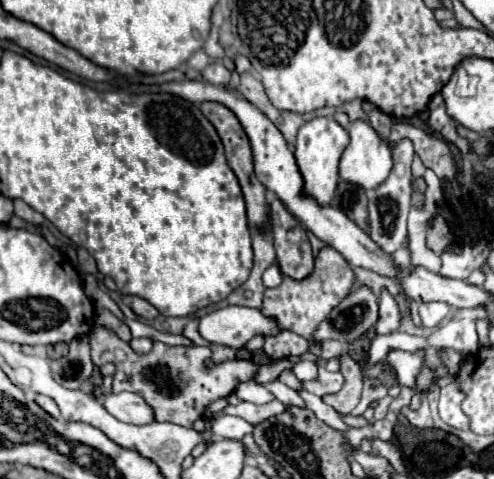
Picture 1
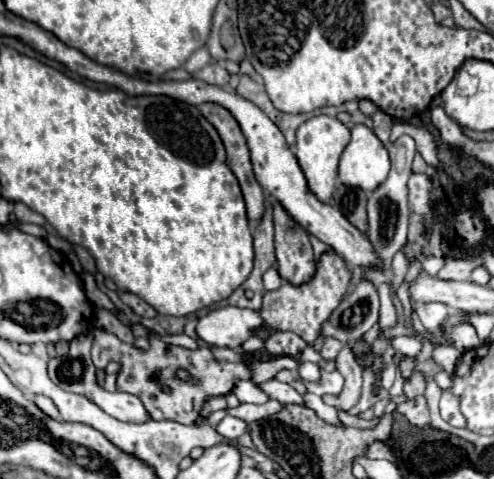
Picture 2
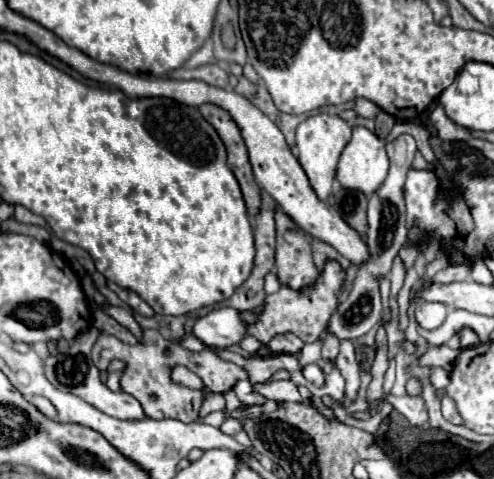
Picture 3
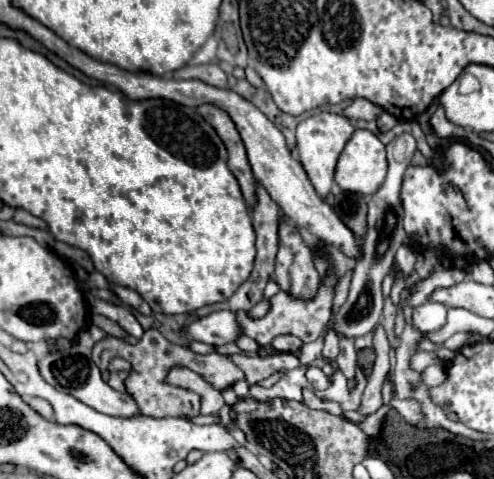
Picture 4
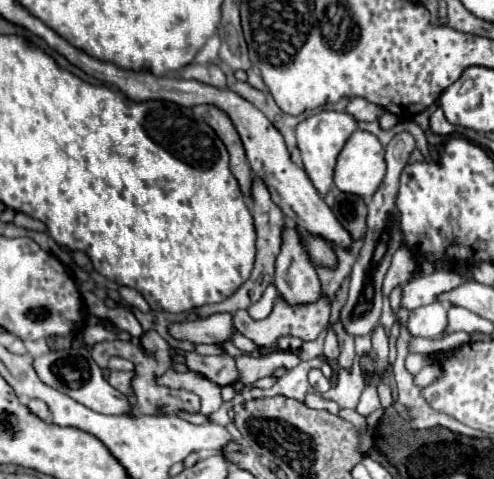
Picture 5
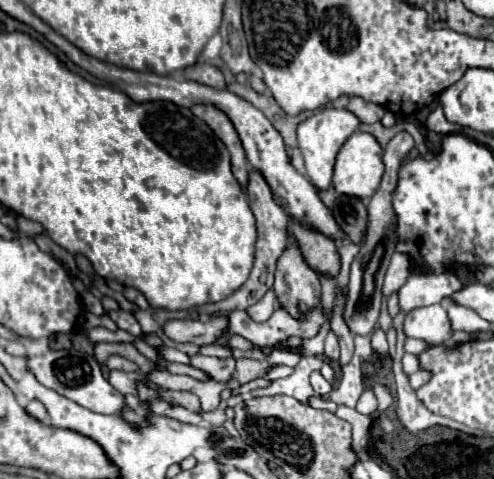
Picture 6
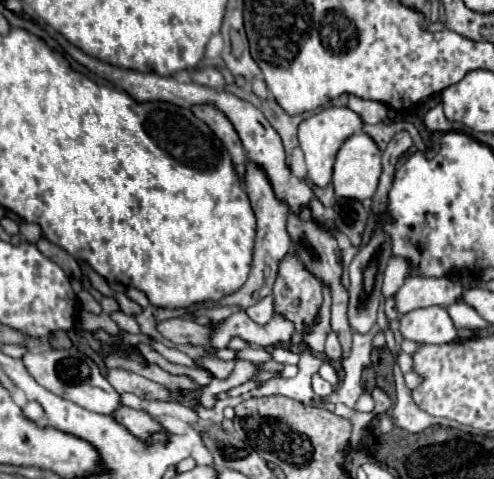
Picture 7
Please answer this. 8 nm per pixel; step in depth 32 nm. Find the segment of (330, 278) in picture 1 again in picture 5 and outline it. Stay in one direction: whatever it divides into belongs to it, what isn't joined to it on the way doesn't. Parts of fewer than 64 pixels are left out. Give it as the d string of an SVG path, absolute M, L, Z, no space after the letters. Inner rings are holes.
M278 298L272 314L266 320L256 322L249 316L247 310L236 310L232 314L232 320L234 320L236 332L244 334L256 346L262 348L262 346L274 346L280 336L296 336L300 340L314 340L320 334L320 330L328 326L328 314L330 314L330 304L326 302L326 298L320 298L316 304L308 304L308 306L288 306L282 298Z

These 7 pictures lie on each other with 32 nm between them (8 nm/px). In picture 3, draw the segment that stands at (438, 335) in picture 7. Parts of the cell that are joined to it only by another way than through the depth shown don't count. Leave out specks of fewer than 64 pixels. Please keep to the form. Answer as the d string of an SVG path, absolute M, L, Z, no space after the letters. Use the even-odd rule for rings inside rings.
M422 302L416 306L414 318L416 322L426 328L426 330L436 330L438 326L444 324L448 314L448 308L444 304L432 304L432 302Z

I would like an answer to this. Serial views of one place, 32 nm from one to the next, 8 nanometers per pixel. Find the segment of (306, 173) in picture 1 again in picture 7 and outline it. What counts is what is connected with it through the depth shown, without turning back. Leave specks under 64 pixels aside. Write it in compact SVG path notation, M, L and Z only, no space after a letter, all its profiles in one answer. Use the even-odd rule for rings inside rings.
M348 106L324 108L320 114L314 114L314 116L306 118L298 126L298 142L300 142L300 148L302 148L304 158L306 158L308 176L310 176L310 180L316 186L326 186L330 182L332 166L334 166L334 156L336 156L338 148L344 144L346 138L350 138L352 134L362 130L362 126L364 126L362 118L354 110L350 110Z

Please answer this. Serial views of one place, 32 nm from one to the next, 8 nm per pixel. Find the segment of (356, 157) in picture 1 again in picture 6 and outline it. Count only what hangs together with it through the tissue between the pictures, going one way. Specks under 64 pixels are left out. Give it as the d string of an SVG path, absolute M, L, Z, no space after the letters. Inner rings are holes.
M354 132L336 156L334 188L338 194L370 198L384 174L382 148L372 134Z

